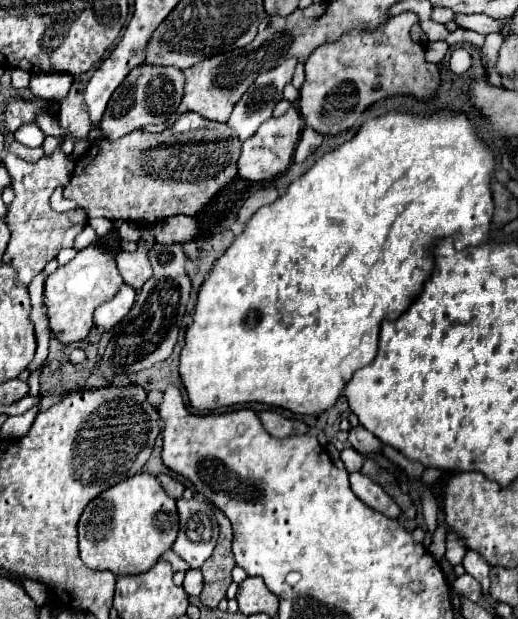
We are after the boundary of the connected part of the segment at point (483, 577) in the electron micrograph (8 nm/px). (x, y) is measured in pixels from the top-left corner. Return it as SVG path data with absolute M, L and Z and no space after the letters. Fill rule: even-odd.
M469 550L465 554L463 568L465 568L467 574L471 574L481 584L481 592L487 594L489 592L489 564L483 560L483 556L479 556L477 552Z

